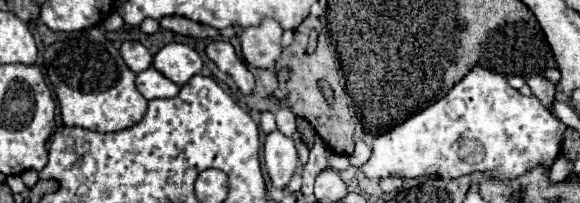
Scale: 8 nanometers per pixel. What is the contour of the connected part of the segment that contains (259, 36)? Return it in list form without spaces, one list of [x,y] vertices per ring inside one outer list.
[[[263,18],[259,26],[243,28],[241,32],[241,52],[249,66],[273,70],[275,60],[281,54],[281,34],[283,28],[275,18]]]

